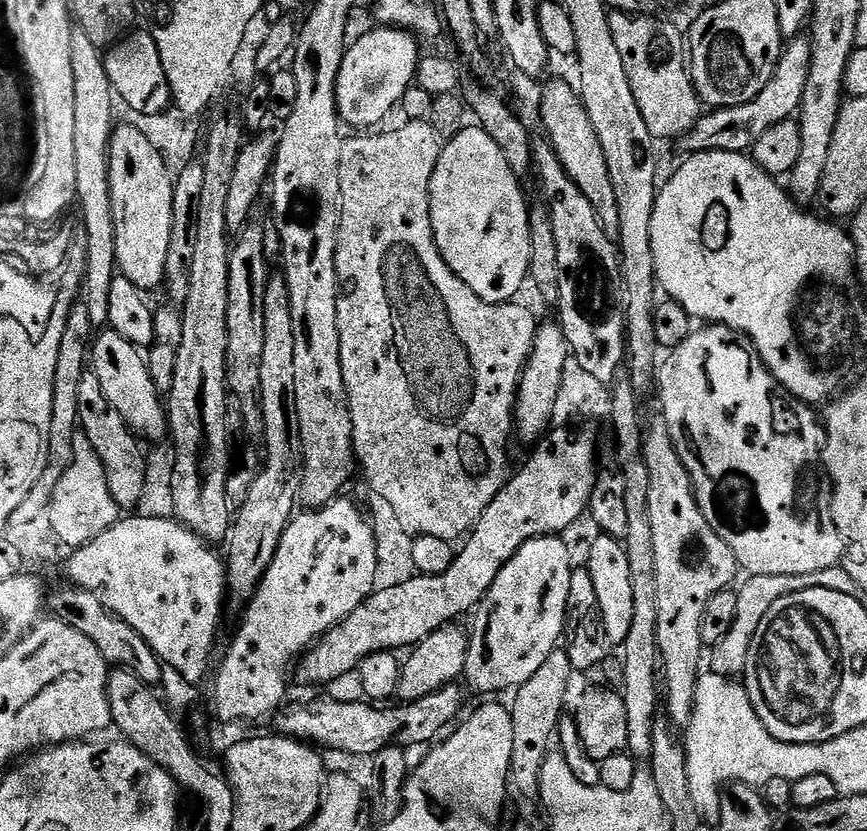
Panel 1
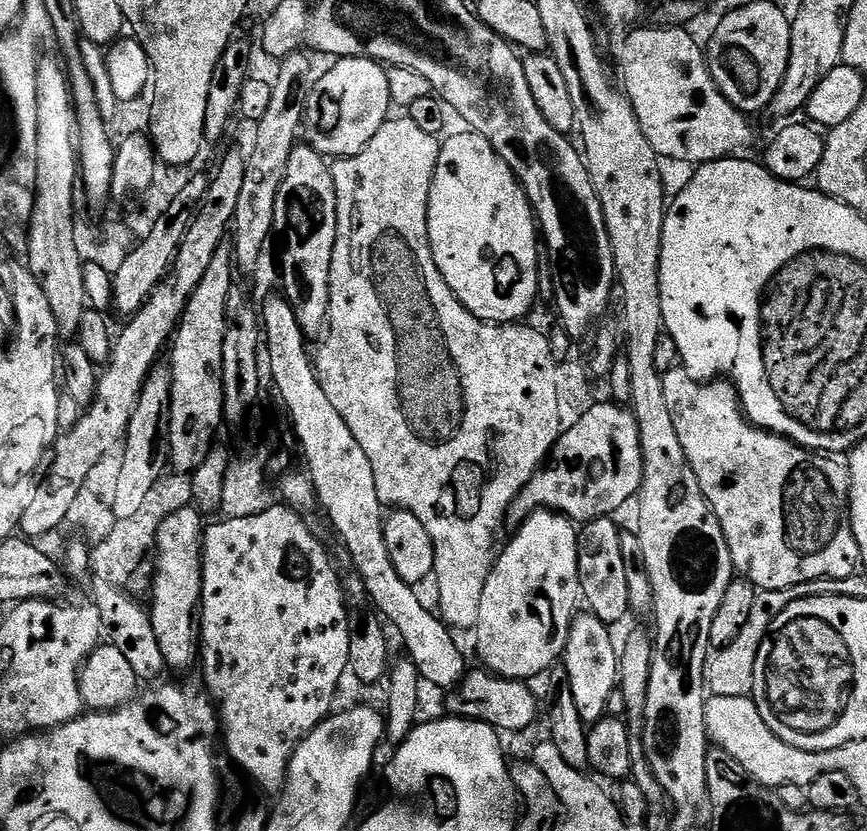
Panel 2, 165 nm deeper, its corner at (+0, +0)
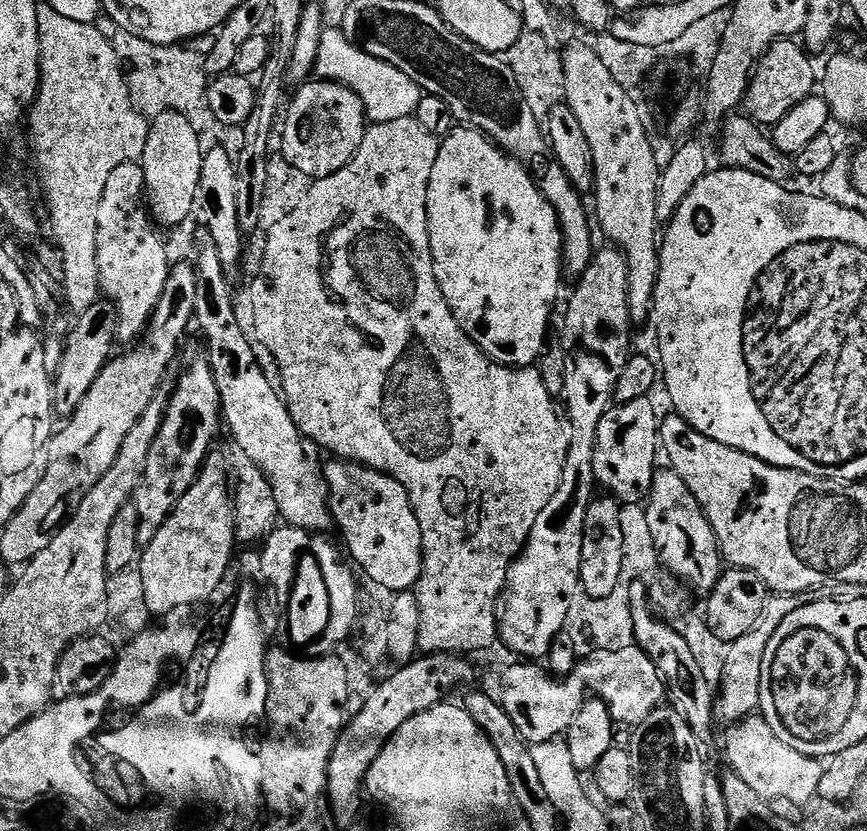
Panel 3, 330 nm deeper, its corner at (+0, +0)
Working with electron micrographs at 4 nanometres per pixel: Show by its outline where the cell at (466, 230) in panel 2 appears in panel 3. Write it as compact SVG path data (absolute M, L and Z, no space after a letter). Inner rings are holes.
M458 126L449 136L440 141L438 158L430 174L428 187L428 229L430 230L430 250L434 258L434 274L440 283L446 302L452 307L452 313L458 318L464 333L471 338L489 360L504 364L508 368L530 368L544 355L544 349L550 339L548 323L552 320L552 307L560 296L560 280L564 276L564 235L560 229L560 219L554 206L542 194L531 172L510 156L503 148L492 143L483 132L475 128Z

